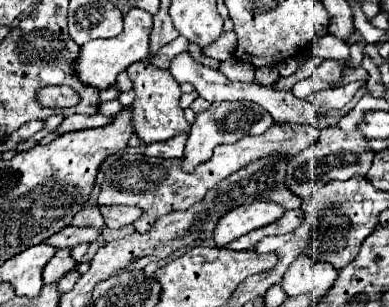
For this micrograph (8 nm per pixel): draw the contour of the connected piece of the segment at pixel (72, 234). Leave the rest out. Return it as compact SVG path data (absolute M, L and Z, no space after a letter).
M66 227L62 231L58 231L58 235L52 235L50 239L46 239L46 245L52 245L54 249L72 249L74 245L80 243L94 243L96 239L100 239L100 231L94 231L92 227Z

